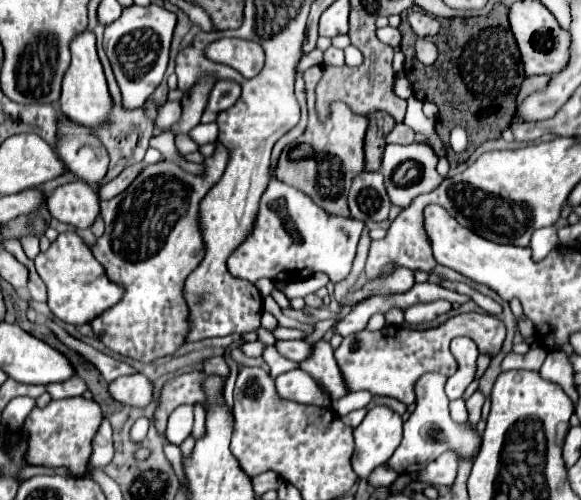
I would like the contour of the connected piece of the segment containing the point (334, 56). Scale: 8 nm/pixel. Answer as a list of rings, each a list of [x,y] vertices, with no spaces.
[[[329,47],[325,51],[325,65],[337,65],[337,67],[343,67],[345,65],[345,55],[343,55],[343,49],[335,49],[335,47]]]

